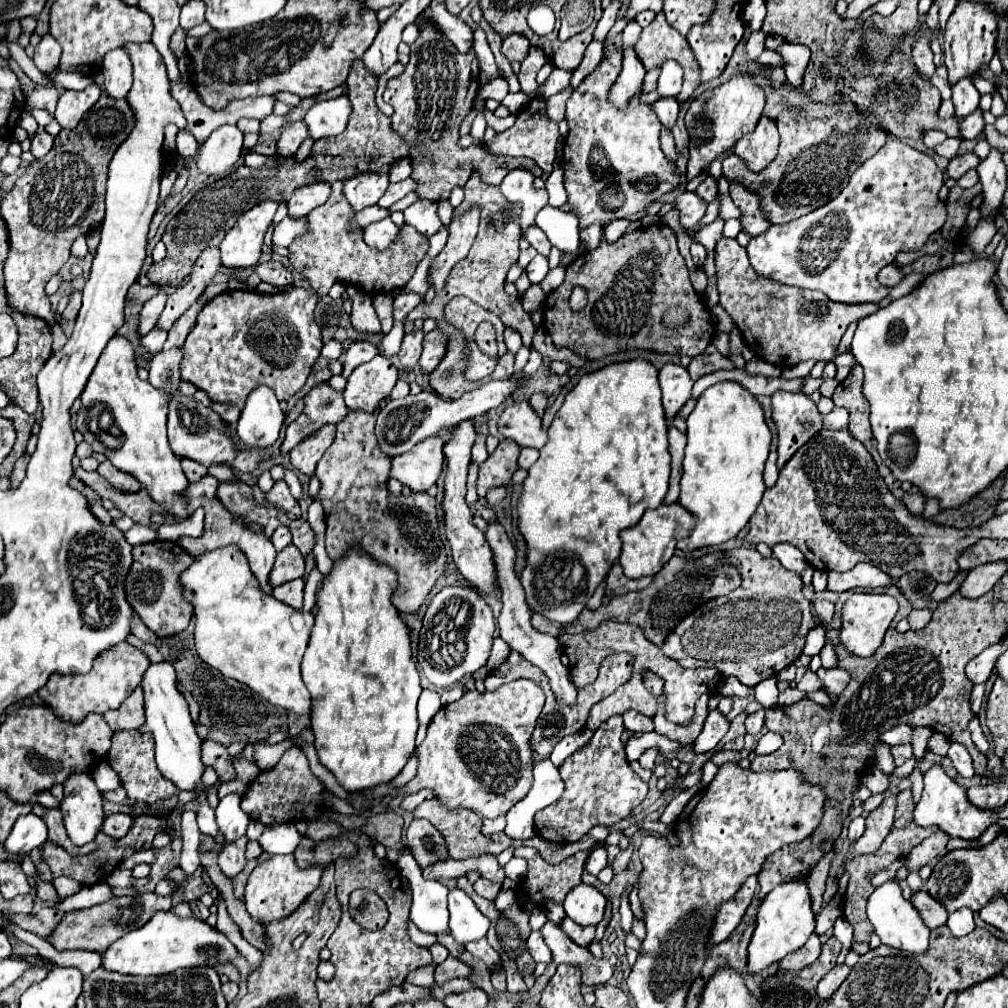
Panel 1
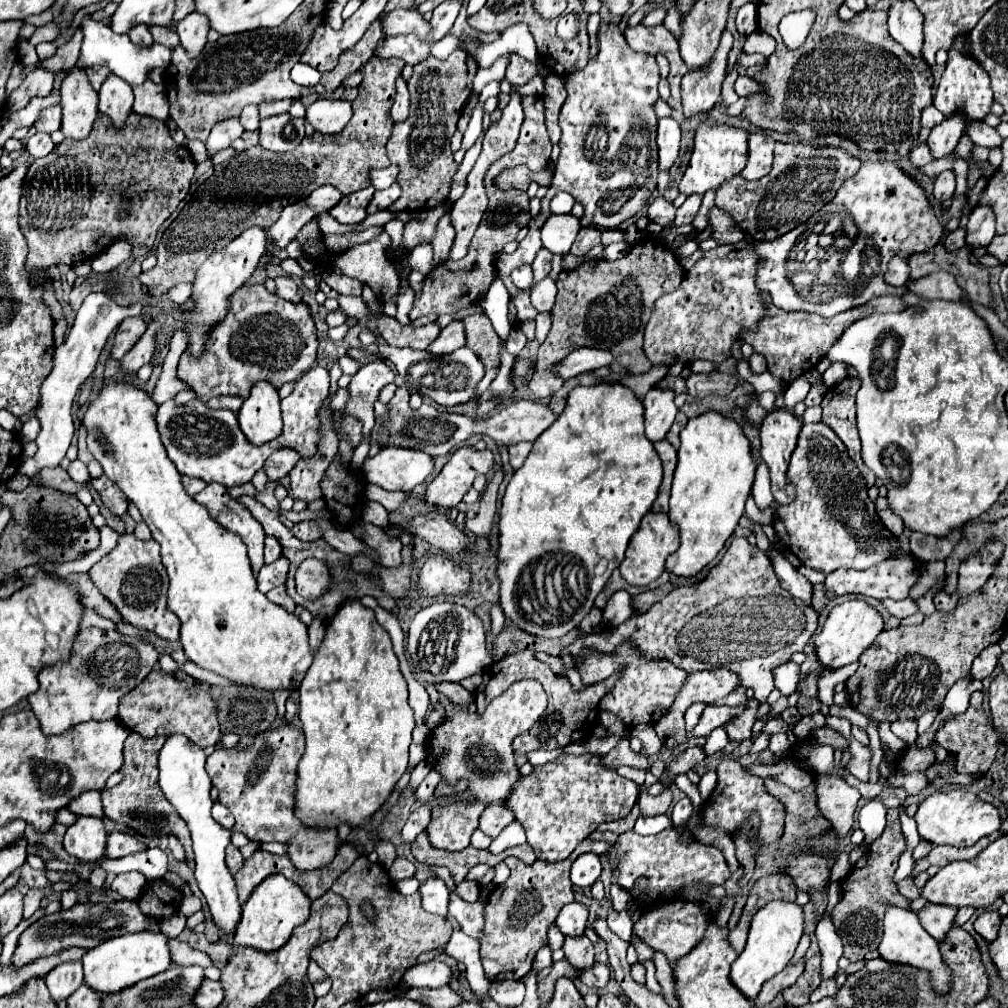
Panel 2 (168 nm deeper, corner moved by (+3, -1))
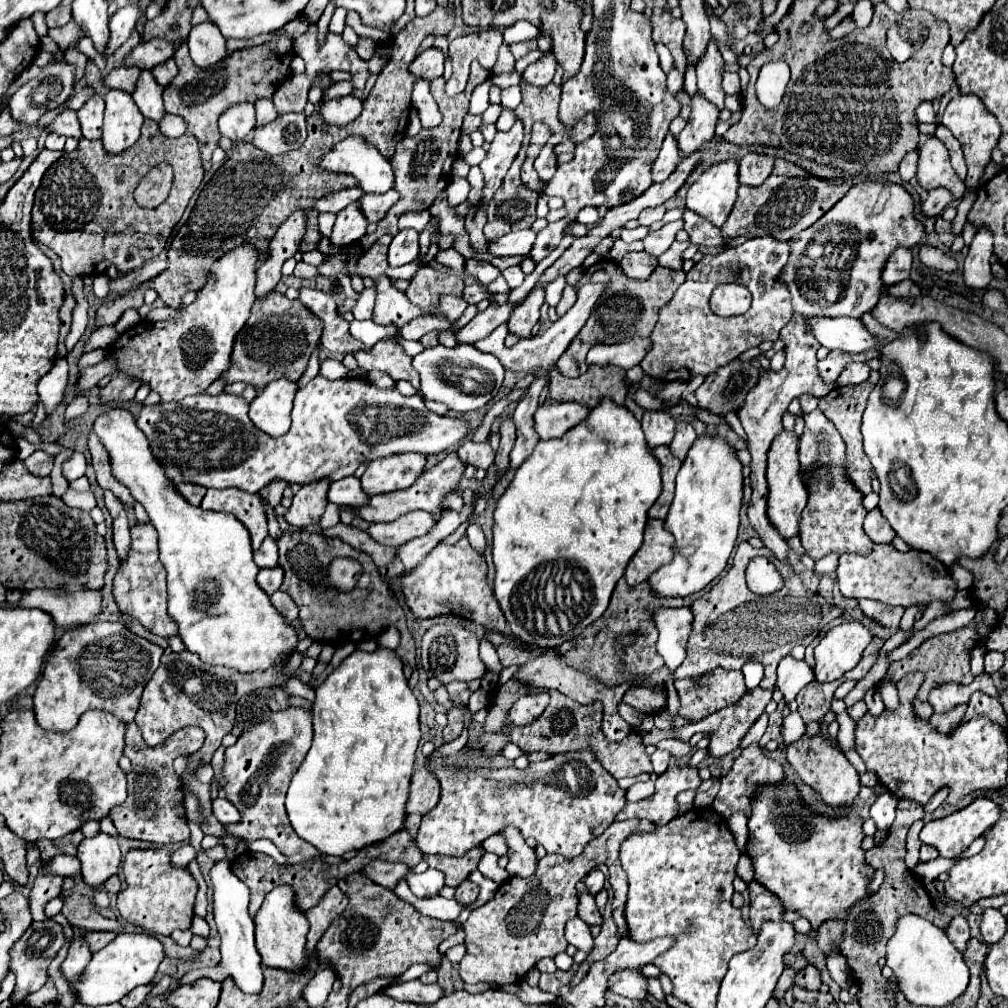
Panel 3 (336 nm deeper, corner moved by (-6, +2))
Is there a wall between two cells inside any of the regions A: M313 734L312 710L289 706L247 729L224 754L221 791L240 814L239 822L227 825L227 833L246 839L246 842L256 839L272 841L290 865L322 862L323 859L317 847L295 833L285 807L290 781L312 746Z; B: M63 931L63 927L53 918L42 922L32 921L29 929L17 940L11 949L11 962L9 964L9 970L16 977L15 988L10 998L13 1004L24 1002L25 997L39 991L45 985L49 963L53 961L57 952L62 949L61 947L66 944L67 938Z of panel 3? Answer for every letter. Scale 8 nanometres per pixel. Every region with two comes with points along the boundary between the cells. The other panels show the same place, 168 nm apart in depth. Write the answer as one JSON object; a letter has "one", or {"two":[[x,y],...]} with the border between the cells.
{"A":"one","B":"one"}

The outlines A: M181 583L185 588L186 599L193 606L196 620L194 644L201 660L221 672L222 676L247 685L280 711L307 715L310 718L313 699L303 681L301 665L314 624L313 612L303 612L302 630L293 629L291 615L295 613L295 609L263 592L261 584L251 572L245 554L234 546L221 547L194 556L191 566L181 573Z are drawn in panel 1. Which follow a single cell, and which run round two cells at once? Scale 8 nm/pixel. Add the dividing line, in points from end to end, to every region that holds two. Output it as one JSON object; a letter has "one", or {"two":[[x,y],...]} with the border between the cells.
{"A":"one"}

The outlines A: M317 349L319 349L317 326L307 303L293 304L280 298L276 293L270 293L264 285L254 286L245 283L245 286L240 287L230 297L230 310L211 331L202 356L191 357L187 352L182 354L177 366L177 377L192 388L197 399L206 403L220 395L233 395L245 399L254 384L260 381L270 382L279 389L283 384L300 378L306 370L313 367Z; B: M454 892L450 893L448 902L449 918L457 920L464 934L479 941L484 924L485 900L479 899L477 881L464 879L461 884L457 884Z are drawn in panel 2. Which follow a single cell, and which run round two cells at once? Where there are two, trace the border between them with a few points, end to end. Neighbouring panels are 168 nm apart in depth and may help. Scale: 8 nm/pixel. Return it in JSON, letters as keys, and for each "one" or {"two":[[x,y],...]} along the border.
{"A":"one","B":{"two":[[454,893],[469,902],[479,899]]}}

